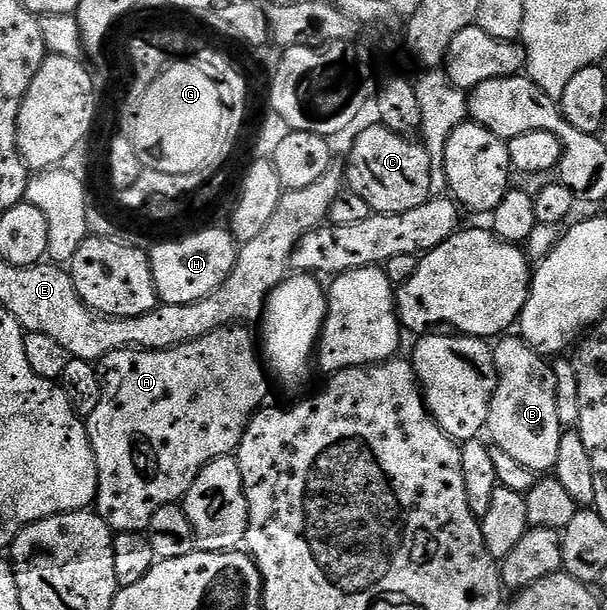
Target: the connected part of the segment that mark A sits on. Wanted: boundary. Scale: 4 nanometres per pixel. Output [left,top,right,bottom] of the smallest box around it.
[86,325,268,534]

